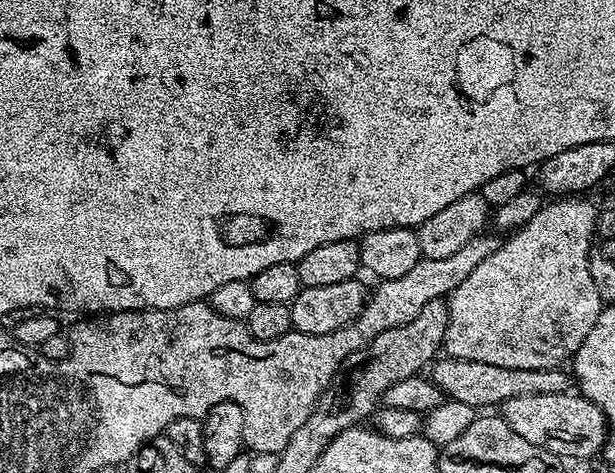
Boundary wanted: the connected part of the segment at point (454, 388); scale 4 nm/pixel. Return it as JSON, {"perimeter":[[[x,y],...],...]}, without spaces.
{"perimeter":[[[452,358],[434,359],[431,365],[433,385],[448,399],[458,400],[475,410],[493,410],[511,398],[535,394],[559,394],[570,391],[571,376],[564,367],[543,370],[515,370],[511,366],[491,366],[491,362],[471,362]]]}

